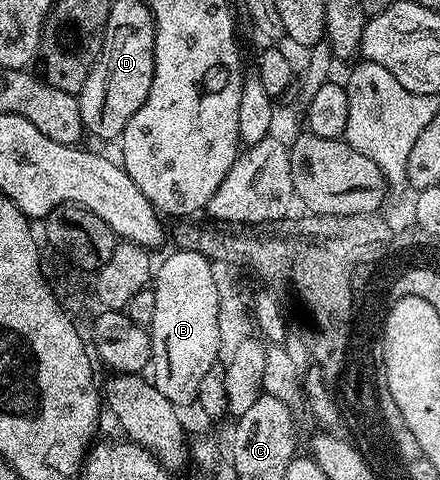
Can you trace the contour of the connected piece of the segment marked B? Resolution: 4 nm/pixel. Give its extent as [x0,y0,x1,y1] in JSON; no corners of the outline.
[147,248,220,407]

